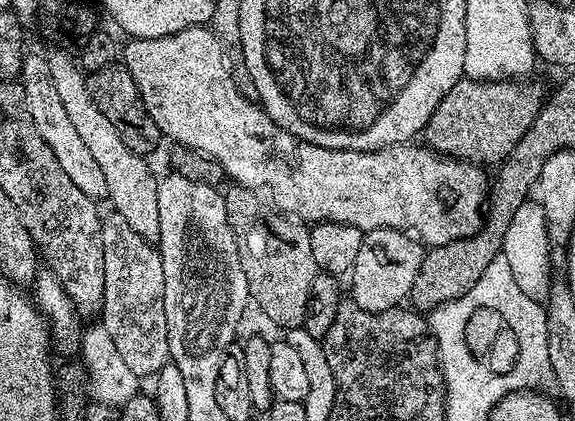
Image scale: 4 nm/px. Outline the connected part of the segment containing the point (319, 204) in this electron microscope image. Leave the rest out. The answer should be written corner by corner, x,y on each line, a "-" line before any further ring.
208,27
184,28
163,38
133,38
128,43
123,48
125,69
135,78
143,106
155,126
159,126
162,137
169,139
170,136
177,140
173,142
178,145
194,148
215,158
230,181
251,190
278,212
309,226
322,222
343,222
363,233
394,228
412,234
425,246
462,240
481,231
483,216
477,211
486,207
487,193
491,188
491,180
485,177
484,167
468,162
447,162
441,153
420,143
417,145
417,142
392,144
374,152
331,150
308,144
280,128
260,103
240,93
233,76
234,65
225,53
226,45

